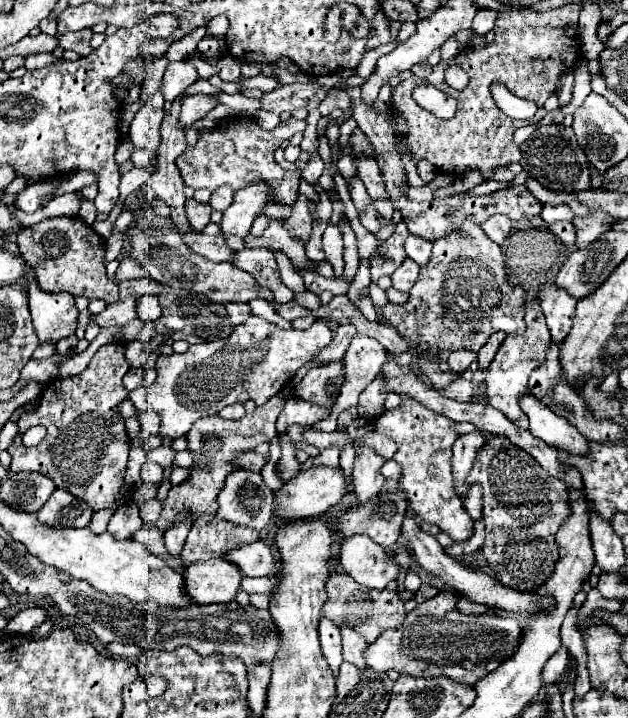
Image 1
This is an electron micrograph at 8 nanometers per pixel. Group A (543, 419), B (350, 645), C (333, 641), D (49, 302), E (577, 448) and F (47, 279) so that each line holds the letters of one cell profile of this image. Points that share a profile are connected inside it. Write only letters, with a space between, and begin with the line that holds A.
A E
B
C
D
F

